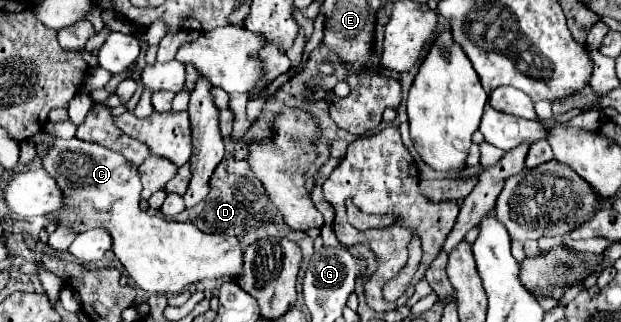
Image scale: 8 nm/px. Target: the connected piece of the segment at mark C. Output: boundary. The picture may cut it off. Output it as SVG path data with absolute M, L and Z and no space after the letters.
M78 138L70 140L56 140L50 152L42 158L44 170L62 186L64 190L64 208L54 212L52 216L58 220L58 224L72 226L76 232L86 232L88 228L104 226L112 234L112 250L116 258L124 264L128 270L128 276L136 282L138 288L152 292L152 294L178 294L184 292L190 284L196 284L200 280L220 280L230 278L238 280L242 276L242 248L236 236L228 234L206 234L198 230L192 222L176 222L168 218L154 218L146 214L138 202L140 202L140 176L138 170L128 164L128 160L108 148L102 148L100 144L90 144Z

